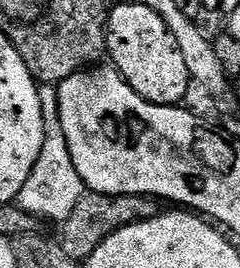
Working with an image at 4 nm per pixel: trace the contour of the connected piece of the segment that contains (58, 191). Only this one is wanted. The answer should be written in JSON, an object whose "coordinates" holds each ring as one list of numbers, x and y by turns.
{"coordinates":[[45,86,40,89,41,109,43,110,43,150,39,154,39,162,35,162,35,170,31,170,31,178,23,182,23,190,17,195,16,207,23,209,27,214,36,216,38,221,57,220,63,222,79,206,82,196,87,189,79,178,79,170,75,170,75,162,71,162,71,154,67,146,67,134,63,134,61,125,61,111,57,101,57,88]]}

